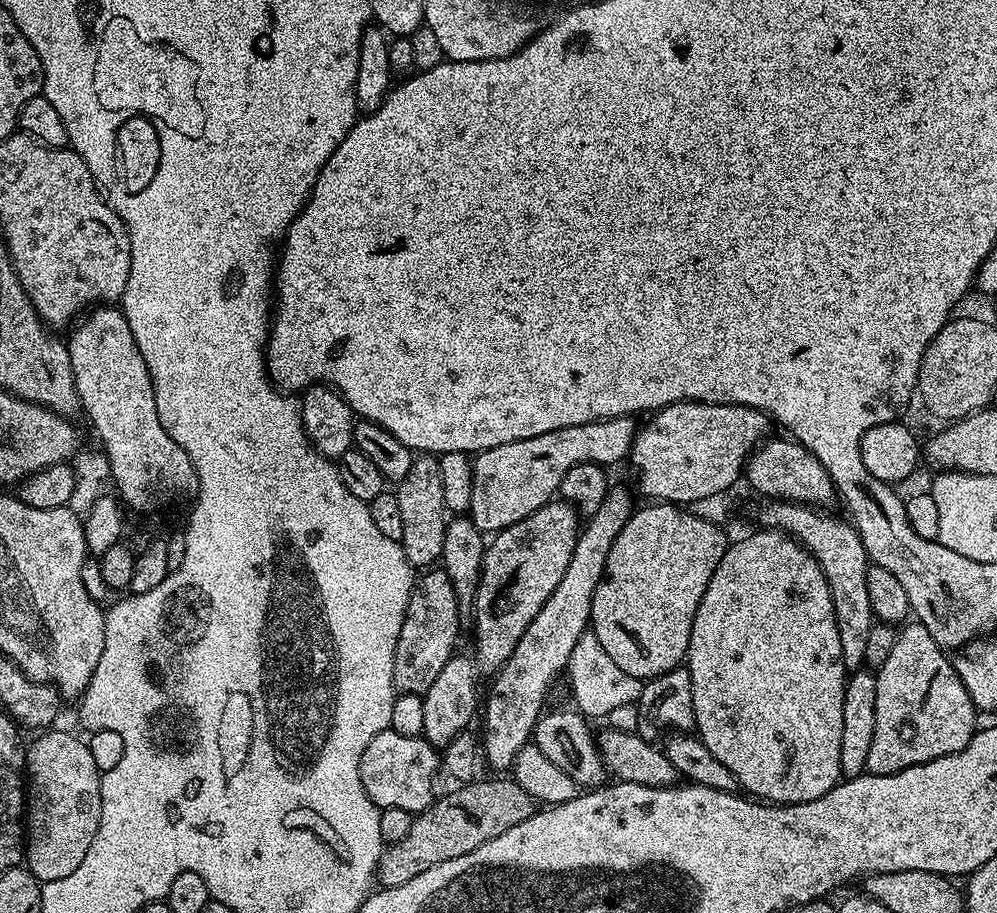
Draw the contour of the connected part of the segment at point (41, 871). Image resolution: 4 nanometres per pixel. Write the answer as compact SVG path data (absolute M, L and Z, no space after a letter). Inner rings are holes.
M44 730L32 745L26 748L26 867L37 880L57 880L66 878L66 874L74 874L78 866L82 866L82 858L86 858L86 850L90 850L90 842L94 842L94 834L98 834L98 822L102 818L102 794L100 793L101 772L94 766L94 758L90 755L87 743L83 739L71 736L68 732Z

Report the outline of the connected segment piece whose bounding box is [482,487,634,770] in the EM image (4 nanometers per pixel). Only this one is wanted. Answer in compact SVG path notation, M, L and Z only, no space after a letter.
M613 487L609 490L602 506L598 506L598 510L581 527L570 566L566 566L566 574L562 574L562 582L554 586L554 594L546 598L530 626L526 626L522 638L518 638L512 657L495 673L496 681L488 692L488 701L482 704L482 756L485 761L488 759L490 767L511 769L518 750L525 748L533 739L536 722L545 711L544 699L552 683L567 669L578 638L589 631L594 590L606 570L610 546L614 546L622 526L626 526L633 511L632 496L626 489Z

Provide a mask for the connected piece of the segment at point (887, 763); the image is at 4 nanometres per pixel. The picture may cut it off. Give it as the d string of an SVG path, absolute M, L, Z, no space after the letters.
M918 622L912 625L897 638L892 644L892 649L888 652L888 657L884 660L884 665L876 672L876 709L874 710L874 742L870 742L870 758L868 759L868 772L873 776L885 776L906 770L910 766L918 766L930 762L934 758L942 758L946 754L954 754L958 750L965 748L970 742L970 738L978 730L978 710L972 705L970 694L966 686L960 680L960 675L954 670L954 666L948 661L944 651L934 642L930 630L926 630Z

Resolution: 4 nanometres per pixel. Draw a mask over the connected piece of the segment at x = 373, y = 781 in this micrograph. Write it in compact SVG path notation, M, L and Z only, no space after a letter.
M389 730L374 734L370 746L366 746L360 763L360 777L366 794L377 808L397 808L419 814L425 812L433 802L436 768L438 772L441 764L436 745L423 736L407 736Z

